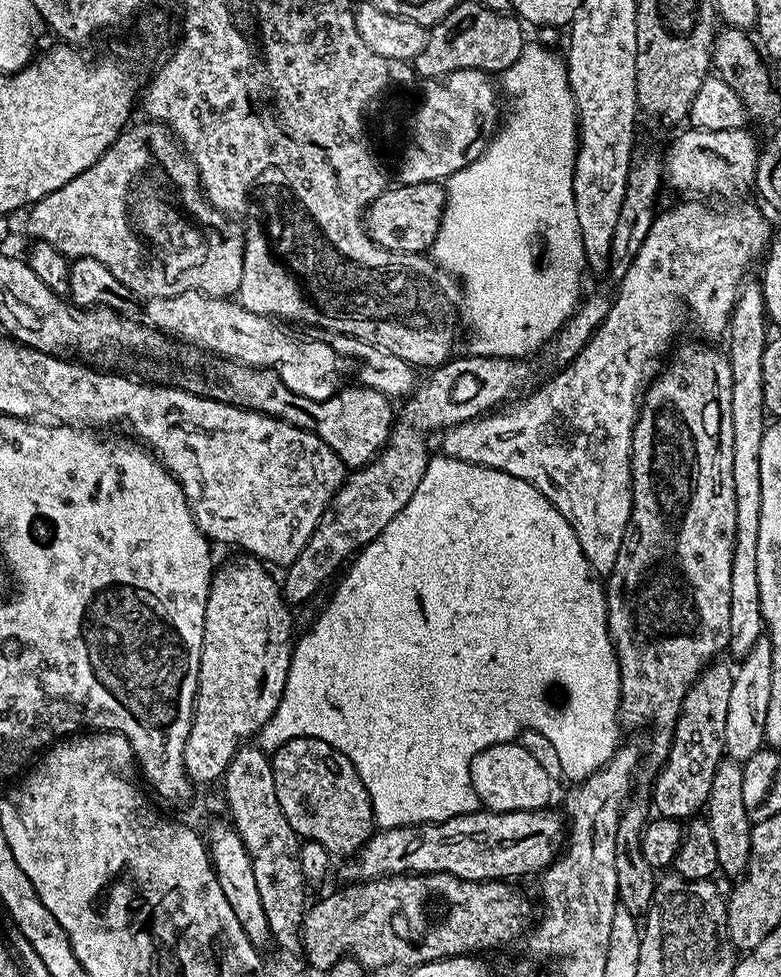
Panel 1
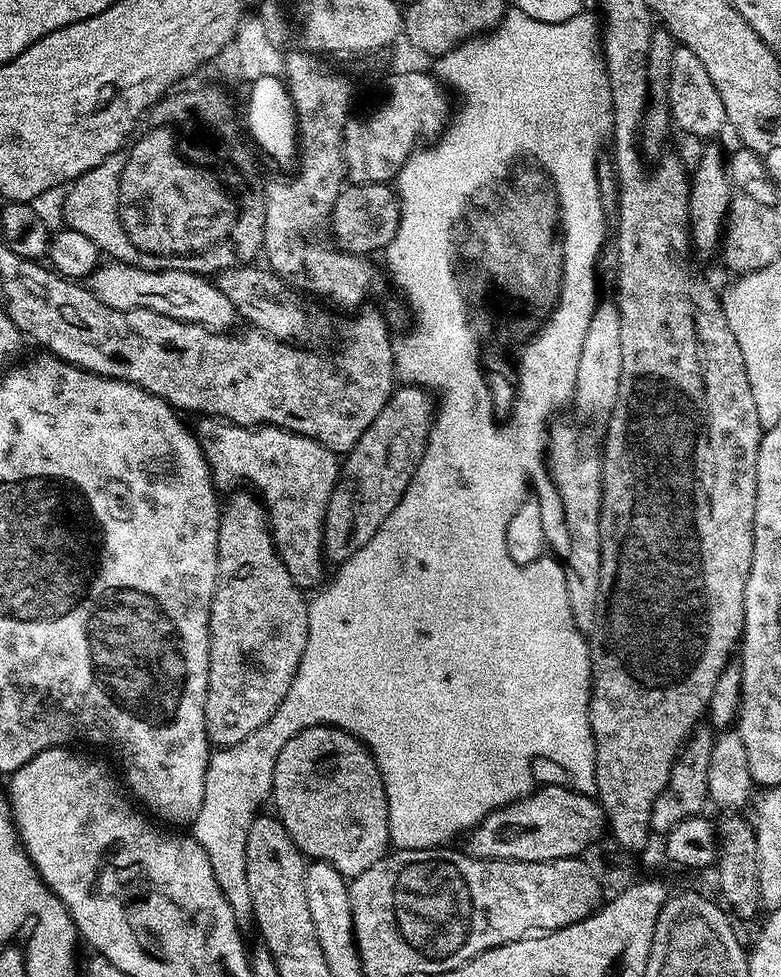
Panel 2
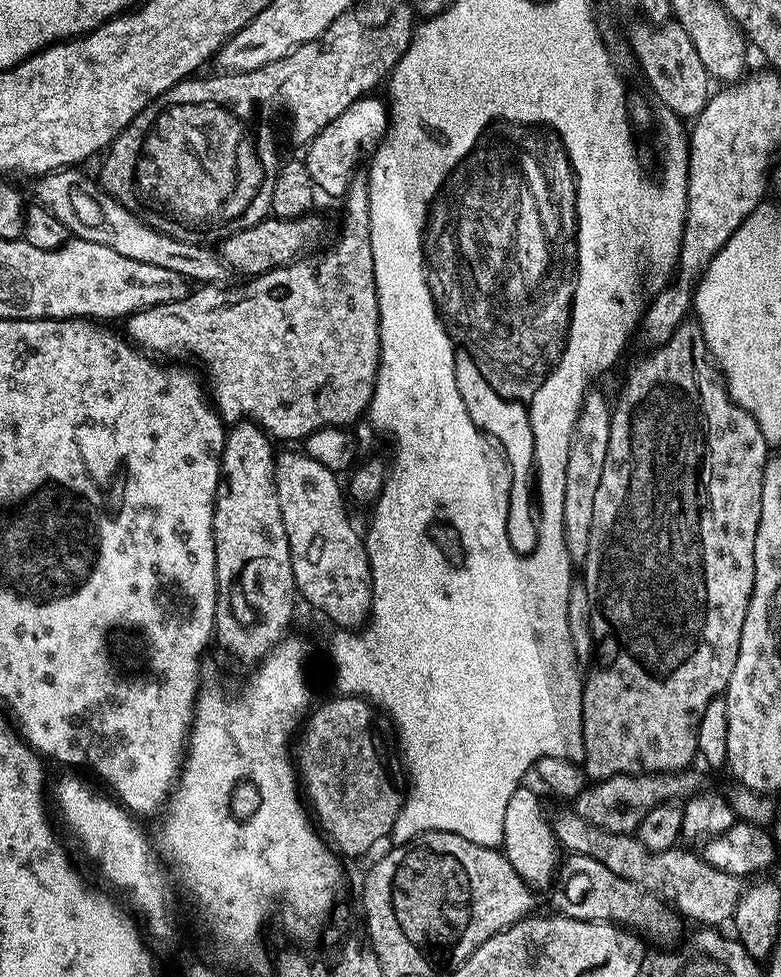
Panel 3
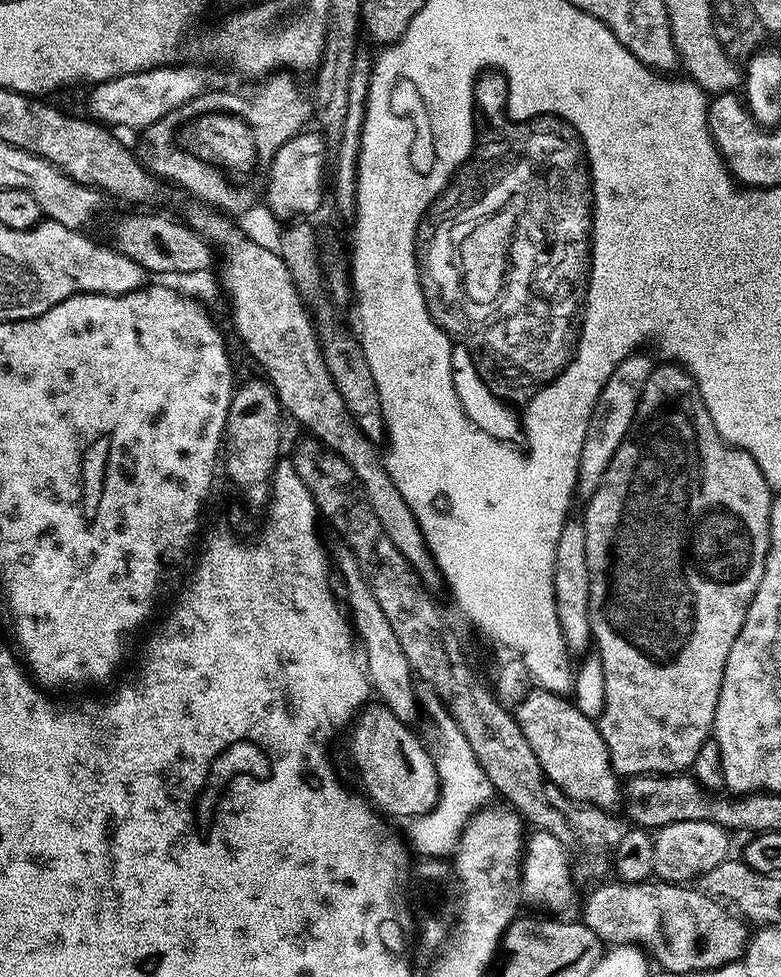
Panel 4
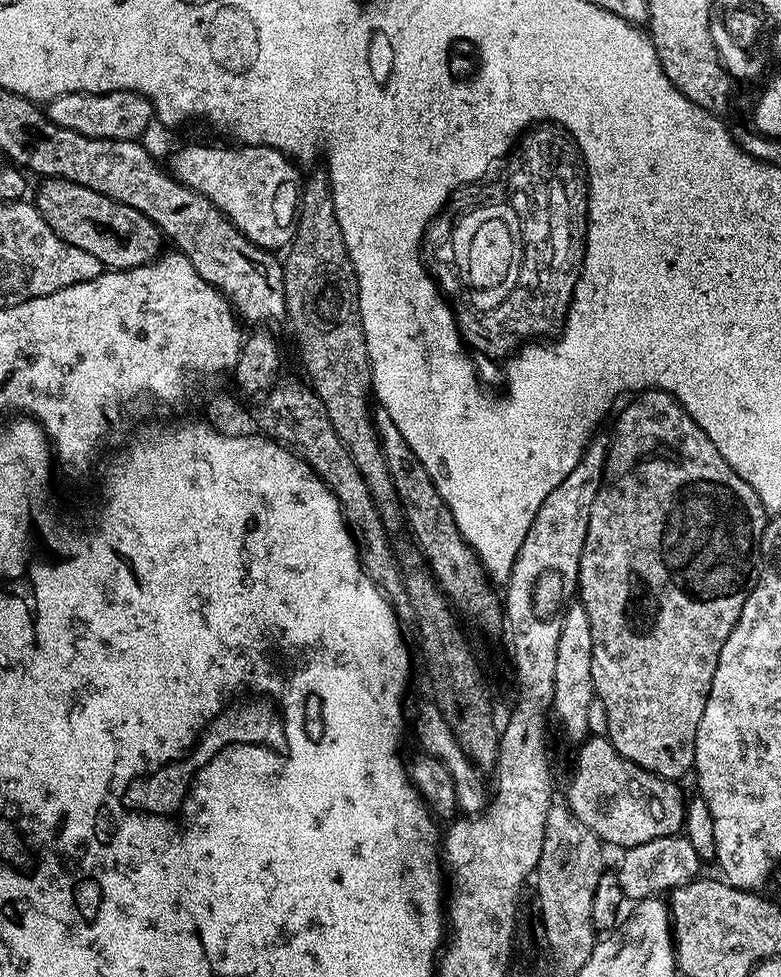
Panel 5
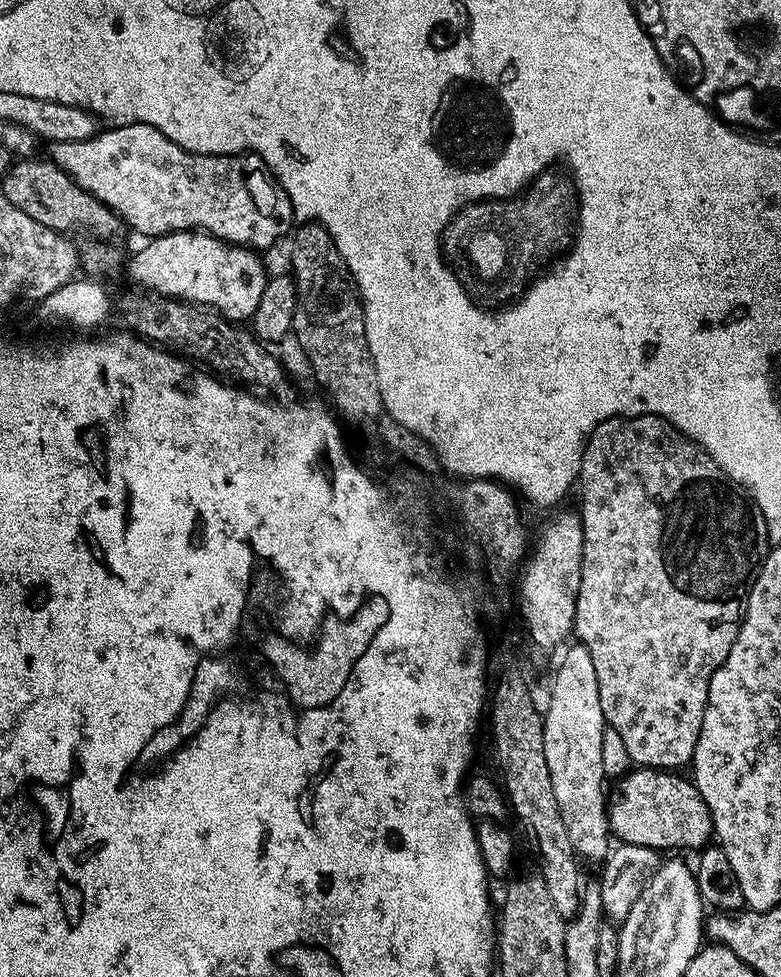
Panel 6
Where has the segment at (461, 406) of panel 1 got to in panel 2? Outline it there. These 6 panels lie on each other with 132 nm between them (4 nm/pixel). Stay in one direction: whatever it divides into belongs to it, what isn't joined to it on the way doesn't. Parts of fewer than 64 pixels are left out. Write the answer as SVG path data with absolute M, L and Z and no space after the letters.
M404 384L393 391L392 396L382 406L378 418L366 426L366 434L343 457L336 489L330 494L324 519L323 555L333 565L339 566L374 534L390 518L394 506L402 502L402 494L410 486L422 454L426 454L428 432L432 428L438 411L437 401L428 389L415 384Z

